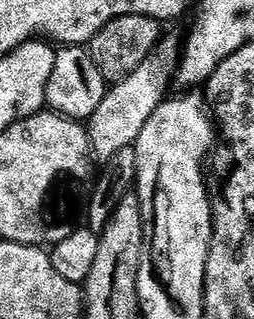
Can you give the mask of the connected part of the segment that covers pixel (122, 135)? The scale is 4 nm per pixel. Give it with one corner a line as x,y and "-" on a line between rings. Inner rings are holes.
164,39
157,54
152,54
145,62
141,62
141,66
137,66
137,70
133,70
129,78
108,87
101,106
97,106
97,110
85,124
91,143
92,157
100,165
107,164
109,158
113,158
113,154
134,145
141,130
145,130
145,122
149,122
153,110
157,110
157,106
163,103
167,94
165,93
167,82
170,78
172,80
176,64
177,44
175,48
173,41

